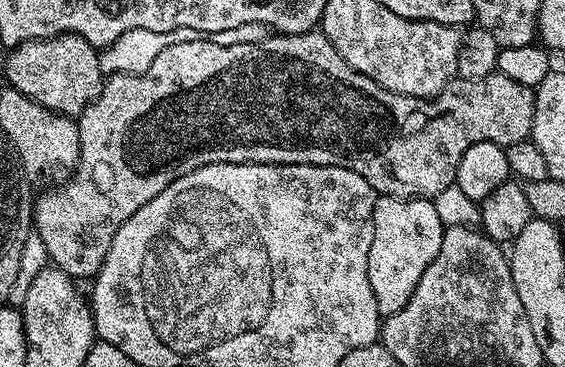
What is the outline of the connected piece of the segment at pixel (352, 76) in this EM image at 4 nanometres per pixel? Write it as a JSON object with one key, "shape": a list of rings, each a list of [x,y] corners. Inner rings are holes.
{"shape":[[[313,30],[282,36],[269,35],[269,40],[260,40],[257,44],[215,44],[215,39],[201,38],[190,40],[177,39],[174,46],[166,46],[154,62],[144,72],[118,72],[109,75],[100,88],[100,93],[84,107],[78,117],[80,126],[80,160],[76,163],[74,171],[67,177],[61,188],[52,188],[35,197],[32,209],[32,223],[35,232],[41,236],[43,245],[46,246],[46,254],[49,261],[55,267],[60,268],[67,276],[77,281],[87,281],[94,278],[100,272],[102,262],[106,262],[106,254],[110,250],[110,242],[114,242],[114,234],[122,227],[135,212],[142,210],[150,198],[158,198],[166,186],[170,186],[178,178],[198,170],[202,166],[211,164],[313,164],[314,166],[338,166],[346,170],[354,170],[354,174],[362,174],[366,182],[370,182],[372,191],[381,196],[406,196],[409,198],[434,198],[442,190],[453,187],[458,174],[458,162],[462,160],[462,154],[474,142],[494,142],[501,148],[510,146],[514,142],[522,142],[529,139],[532,134],[534,122],[535,91],[518,82],[514,78],[506,78],[506,74],[495,71],[486,74],[486,78],[474,78],[473,80],[461,80],[453,78],[448,85],[431,98],[419,96],[403,96],[394,94],[378,82],[366,78],[358,70],[354,70],[334,50],[332,43],[325,38],[323,31]]]}

